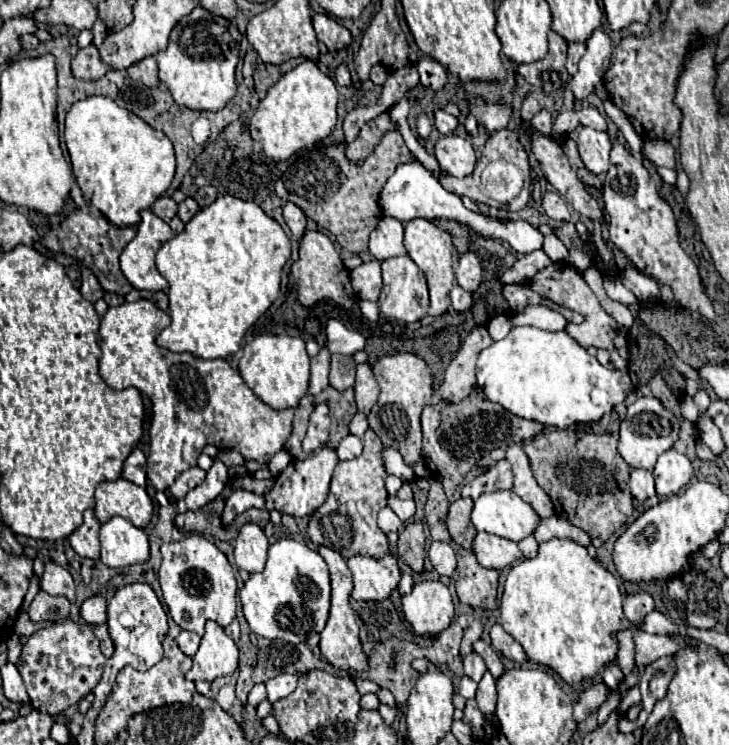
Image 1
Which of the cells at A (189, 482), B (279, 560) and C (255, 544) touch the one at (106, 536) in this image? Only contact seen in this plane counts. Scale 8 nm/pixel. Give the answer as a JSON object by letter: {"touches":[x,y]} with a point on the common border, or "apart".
{"A":"apart","B":"apart","C":"apart"}

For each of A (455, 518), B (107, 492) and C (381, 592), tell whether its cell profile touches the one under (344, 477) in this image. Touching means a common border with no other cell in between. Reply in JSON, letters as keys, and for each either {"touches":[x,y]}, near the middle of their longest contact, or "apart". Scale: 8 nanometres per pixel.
{"A":"apart","B":"apart","C":{"touches":[368,555]}}

